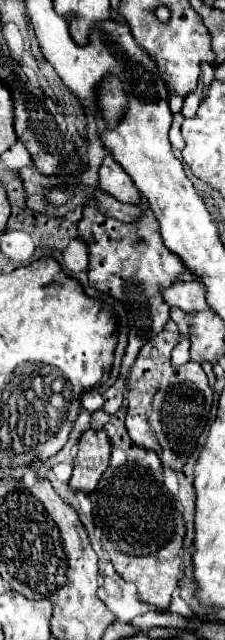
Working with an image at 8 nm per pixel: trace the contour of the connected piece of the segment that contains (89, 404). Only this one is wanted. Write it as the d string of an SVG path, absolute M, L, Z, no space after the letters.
M91 388L91 390L83 392L83 396L81 396L81 406L83 406L85 410L89 410L89 412L101 410L101 406L103 406L103 396L99 394L97 388Z

